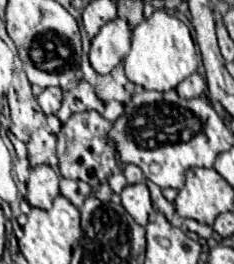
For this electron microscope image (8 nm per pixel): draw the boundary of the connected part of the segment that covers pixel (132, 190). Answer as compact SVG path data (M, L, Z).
M127 184L121 192L121 204L125 210L139 222L141 226L147 224L147 216L153 210L149 188L145 184Z

